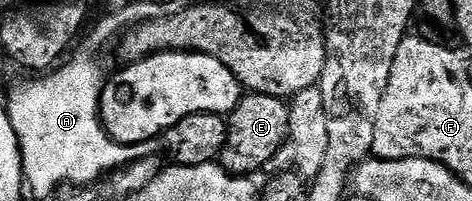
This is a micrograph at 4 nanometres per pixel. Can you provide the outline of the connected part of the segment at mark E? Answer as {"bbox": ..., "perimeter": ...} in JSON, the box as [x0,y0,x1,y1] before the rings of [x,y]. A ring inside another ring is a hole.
{"bbox":[218,94,290,177],"perimeter":[[[245,94],[238,101],[235,109],[227,116],[227,121],[226,145],[222,149],[218,162],[230,174],[241,177],[255,176],[255,171],[262,170],[280,150],[285,150],[288,141],[288,130],[290,129],[290,113],[285,100],[278,97],[270,97],[269,95]]]}

